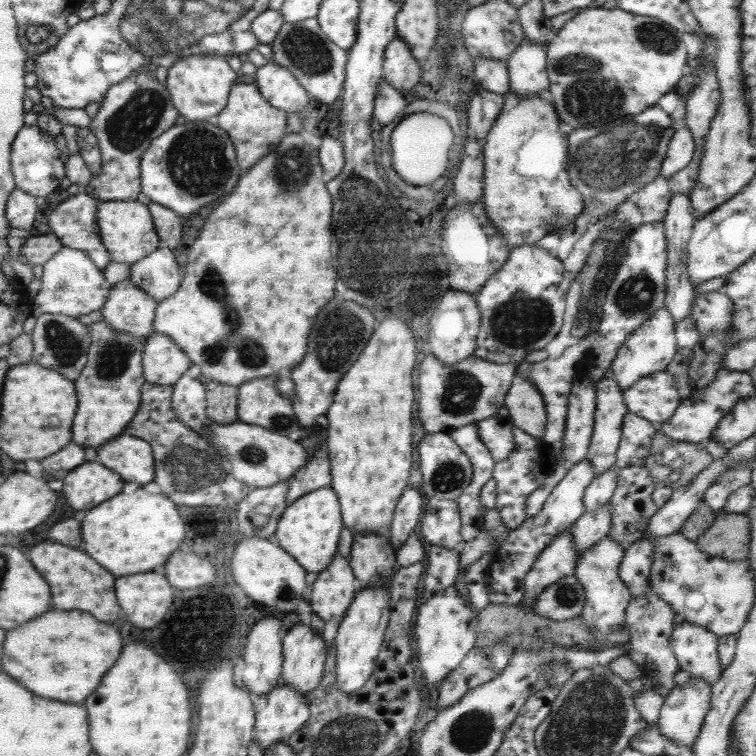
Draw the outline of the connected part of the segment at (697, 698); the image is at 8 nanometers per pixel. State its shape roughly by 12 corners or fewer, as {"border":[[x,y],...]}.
{"border":[[690,677],[665,697],[658,727],[693,748],[711,706],[710,683]]}

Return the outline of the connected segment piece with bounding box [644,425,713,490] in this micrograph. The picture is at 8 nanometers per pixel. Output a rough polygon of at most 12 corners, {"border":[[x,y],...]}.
{"border":[[657,425],[644,466],[676,490],[712,460],[706,444],[670,439]]}

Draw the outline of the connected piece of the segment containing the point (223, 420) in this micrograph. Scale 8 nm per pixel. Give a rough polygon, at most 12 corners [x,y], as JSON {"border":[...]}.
{"border":[[238,387],[206,389],[206,416],[216,424],[237,421]]}

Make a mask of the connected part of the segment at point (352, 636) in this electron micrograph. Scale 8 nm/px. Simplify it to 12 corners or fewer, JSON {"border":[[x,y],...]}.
{"border":[[390,581],[362,589],[337,626],[335,682],[364,686],[390,620]]}

